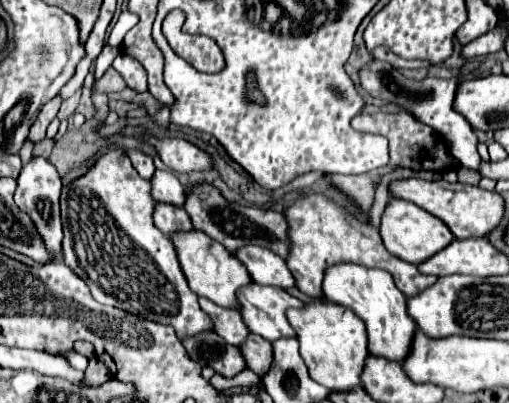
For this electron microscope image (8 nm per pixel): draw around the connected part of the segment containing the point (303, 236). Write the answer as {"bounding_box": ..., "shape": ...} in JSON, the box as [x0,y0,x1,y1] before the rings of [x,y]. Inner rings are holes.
{"bounding_box":[282,195,438,297],"shape":[[[308,195],[294,205],[290,205],[286,211],[282,211],[286,223],[288,223],[288,241],[290,241],[290,253],[286,257],[286,267],[296,279],[296,287],[310,295],[320,297],[322,295],[322,277],[324,269],[332,263],[362,263],[364,267],[378,267],[384,271],[390,271],[394,277],[396,287],[406,295],[412,297],[418,291],[424,291],[434,283],[438,277],[428,277],[418,273],[416,265],[406,263],[386,251],[382,245],[382,239],[378,235],[378,229],[366,221],[360,213],[352,212],[345,206],[336,205],[334,201],[320,197],[320,195]]]}

